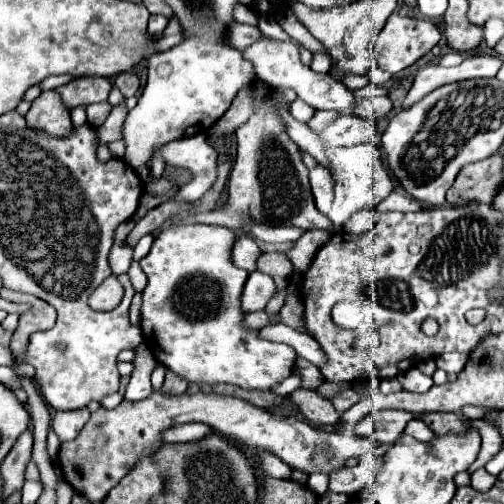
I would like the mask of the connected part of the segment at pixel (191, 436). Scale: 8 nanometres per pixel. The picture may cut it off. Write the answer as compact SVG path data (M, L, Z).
M186 423L186 425L174 425L164 433L166 443L192 443L200 441L208 435L212 435L214 429L204 423Z

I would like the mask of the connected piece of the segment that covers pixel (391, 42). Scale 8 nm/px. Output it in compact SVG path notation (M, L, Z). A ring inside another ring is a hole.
M392 13L388 17L388 23L384 25L384 29L378 33L378 39L374 39L370 51L374 53L380 69L386 69L390 73L398 73L398 71L414 65L420 57L424 57L440 41L440 37L442 37L440 29L434 23Z

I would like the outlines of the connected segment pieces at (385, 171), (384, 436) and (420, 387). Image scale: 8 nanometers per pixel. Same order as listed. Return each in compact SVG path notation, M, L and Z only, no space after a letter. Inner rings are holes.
M366 142L360 145L352 146L326 146L326 148L333 149L334 157L330 156L327 163L327 168L338 169L342 171L342 181L334 183L334 200L330 205L330 211L334 207L334 203L340 203L342 211L352 211L350 219L356 212L362 209L375 208L382 199L386 199L392 191L394 191L394 177L386 165L384 153L380 149L380 145L376 143ZM360 149L360 153L357 152Z
M400 409L372 411L354 427L354 433L364 435L364 437L370 435L370 437L376 437L384 445L392 445L400 437L400 433L404 431L406 423L412 417L414 415L410 415L408 411L400 411Z
M416 367L414 369L408 369L406 373L400 373L398 377L396 377L400 383L402 383L402 389L406 389L406 391L418 391L418 393L426 393L426 389L430 389L432 387L432 377L428 377L428 375L424 375L422 371L418 371Z

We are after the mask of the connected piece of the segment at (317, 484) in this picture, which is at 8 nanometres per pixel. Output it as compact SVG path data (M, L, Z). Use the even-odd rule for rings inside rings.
M314 473L310 479L308 479L308 487L318 493L318 495L324 495L328 491L328 475L324 473Z

